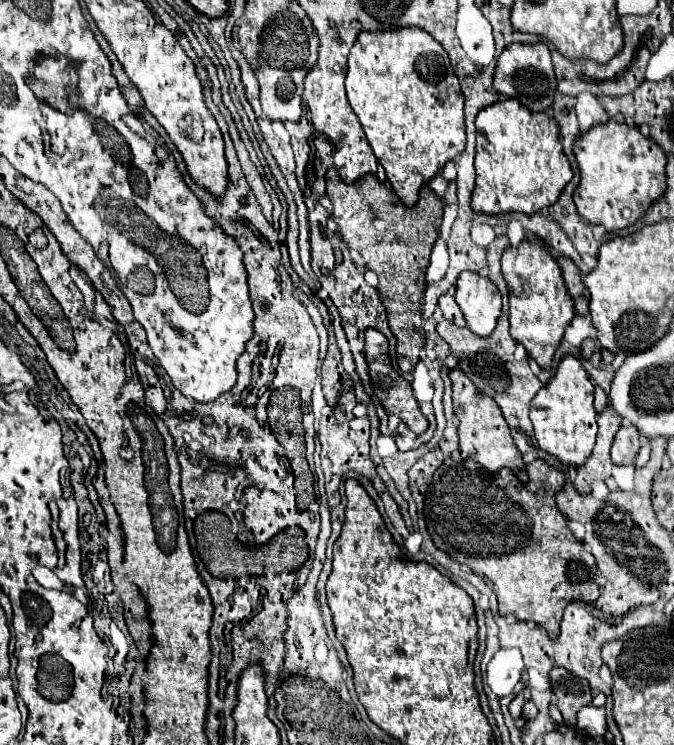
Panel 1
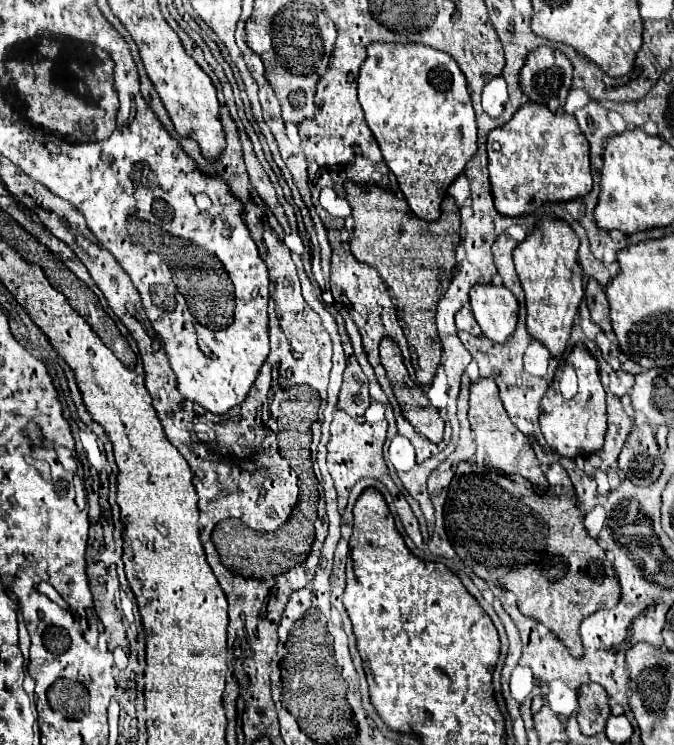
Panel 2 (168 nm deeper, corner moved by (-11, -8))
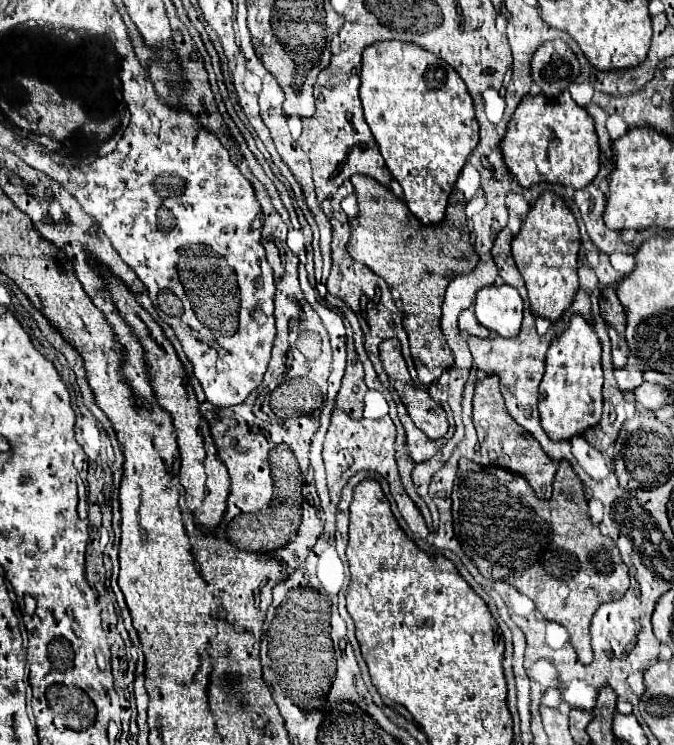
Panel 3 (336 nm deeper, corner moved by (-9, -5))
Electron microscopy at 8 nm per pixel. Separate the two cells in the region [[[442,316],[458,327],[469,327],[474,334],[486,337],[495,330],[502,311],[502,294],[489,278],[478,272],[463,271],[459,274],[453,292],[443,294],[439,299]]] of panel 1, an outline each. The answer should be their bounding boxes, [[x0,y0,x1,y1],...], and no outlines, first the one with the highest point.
[[453,271,502,336],[439,293,466,327]]

